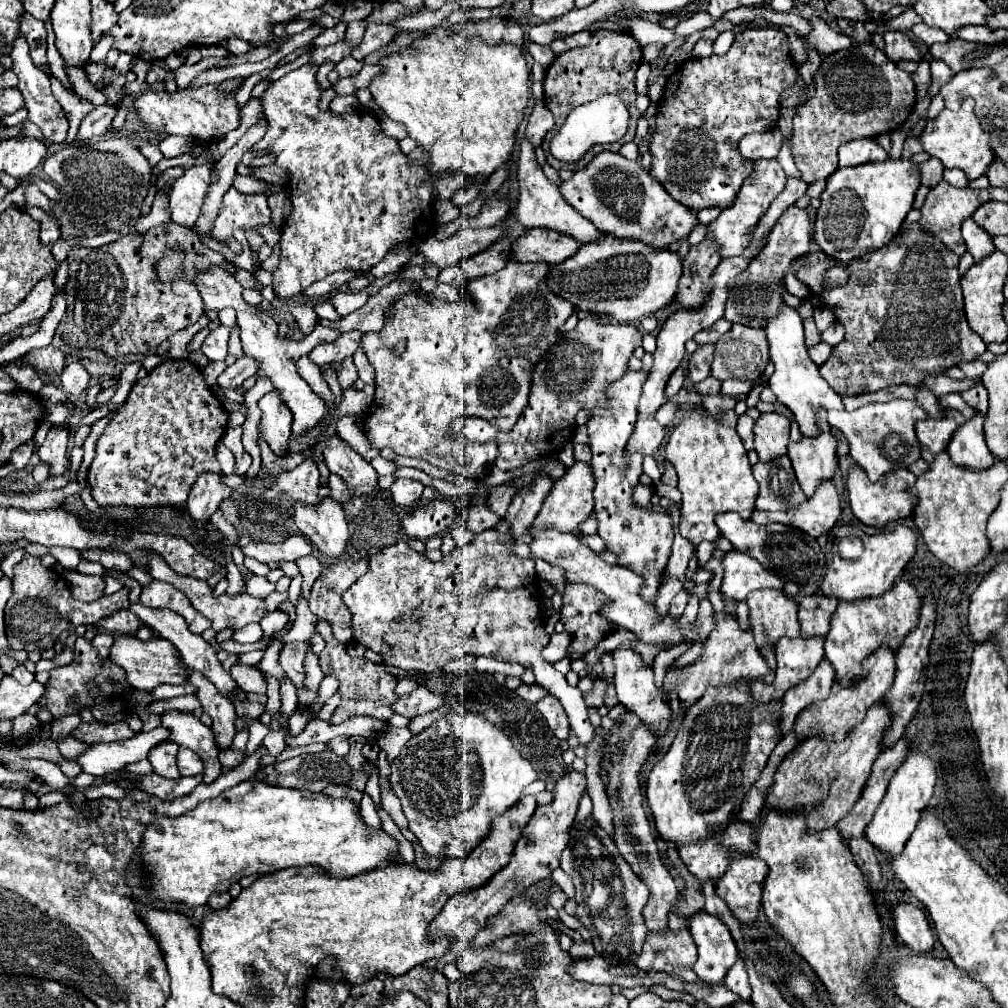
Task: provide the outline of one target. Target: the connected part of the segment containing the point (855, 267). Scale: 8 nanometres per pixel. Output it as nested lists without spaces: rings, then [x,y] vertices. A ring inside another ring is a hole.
[[[913,223],[901,229],[889,245],[865,253],[863,257],[847,263],[835,257],[825,257],[823,261],[797,269],[795,277],[809,287],[811,295],[817,297],[823,307],[833,307],[835,319],[845,327],[845,339],[833,347],[831,357],[819,369],[823,379],[827,383],[835,383],[835,391],[839,395],[857,395],[865,391],[879,391],[897,383],[919,385],[925,373],[941,373],[959,361],[973,361],[981,355],[985,351],[985,343],[967,323],[957,265],[957,253],[945,247],[937,235],[923,231],[919,223]],[[833,265],[839,265],[849,273],[845,285],[831,287],[827,283],[825,271]]]

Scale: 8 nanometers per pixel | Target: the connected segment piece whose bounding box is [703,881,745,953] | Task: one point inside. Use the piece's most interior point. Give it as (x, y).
(713, 904)

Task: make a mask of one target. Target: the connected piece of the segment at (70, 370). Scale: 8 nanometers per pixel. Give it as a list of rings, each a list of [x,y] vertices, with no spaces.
[[[81,361],[69,363],[61,373],[61,389],[65,393],[77,397],[79,391],[83,391],[87,387],[87,379],[89,379],[89,373],[81,365]]]

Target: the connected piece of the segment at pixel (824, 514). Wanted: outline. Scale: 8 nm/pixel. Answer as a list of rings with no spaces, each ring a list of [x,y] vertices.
[[[821,481],[813,497],[805,499],[801,505],[787,511],[757,511],[753,509],[751,521],[757,525],[765,523],[785,523],[805,531],[811,537],[827,533],[841,517],[839,495],[831,481]]]

